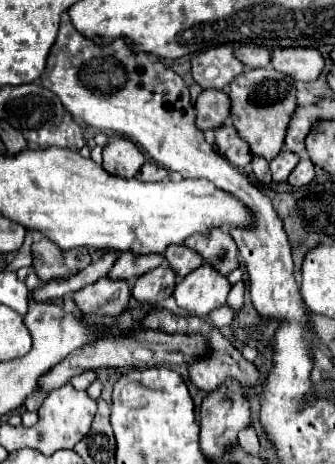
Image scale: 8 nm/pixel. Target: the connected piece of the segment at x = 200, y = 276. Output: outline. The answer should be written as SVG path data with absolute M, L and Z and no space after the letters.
M203 263L199 269L179 279L173 295L183 311L191 315L207 315L209 311L227 303L229 291L229 279L215 271L209 263Z

